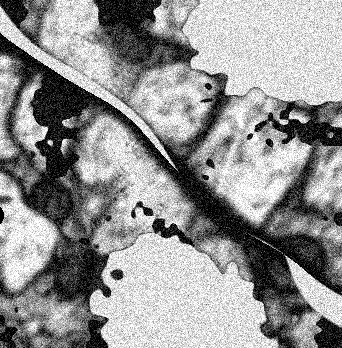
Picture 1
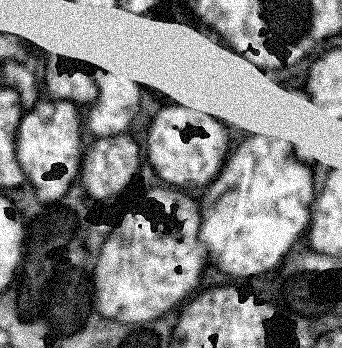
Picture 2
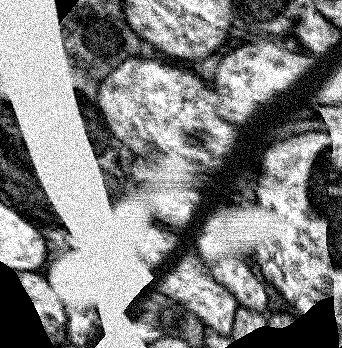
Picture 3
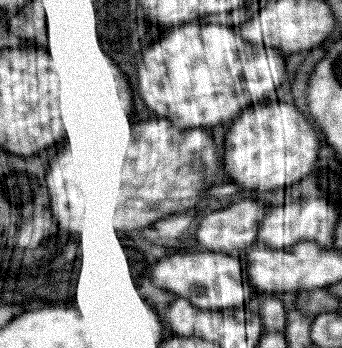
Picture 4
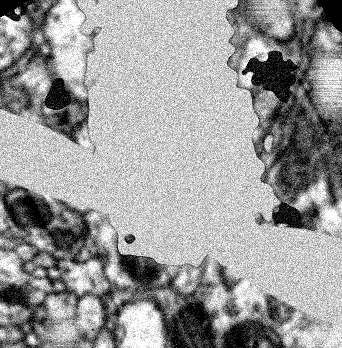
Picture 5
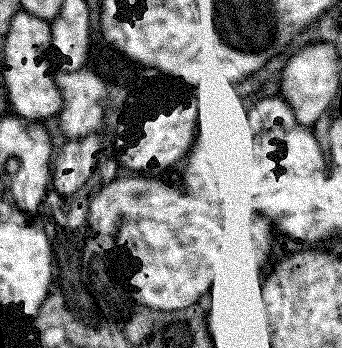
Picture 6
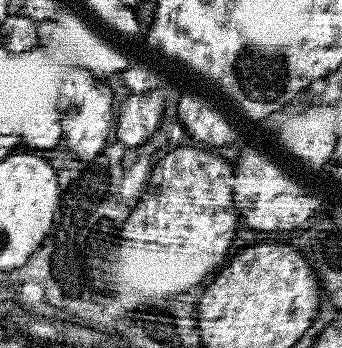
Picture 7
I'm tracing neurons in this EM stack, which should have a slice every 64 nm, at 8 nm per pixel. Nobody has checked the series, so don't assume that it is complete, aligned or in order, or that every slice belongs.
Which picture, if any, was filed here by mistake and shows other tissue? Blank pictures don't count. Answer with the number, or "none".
5

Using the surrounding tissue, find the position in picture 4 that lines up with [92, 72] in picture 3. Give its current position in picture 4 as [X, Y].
[43, 216]

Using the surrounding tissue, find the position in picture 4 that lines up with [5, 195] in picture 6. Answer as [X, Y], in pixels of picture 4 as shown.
[169, 296]

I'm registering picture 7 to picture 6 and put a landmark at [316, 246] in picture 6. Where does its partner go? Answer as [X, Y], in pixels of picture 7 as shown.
[271, 237]

